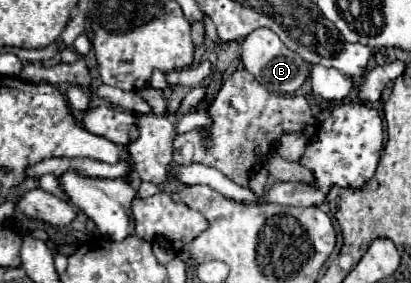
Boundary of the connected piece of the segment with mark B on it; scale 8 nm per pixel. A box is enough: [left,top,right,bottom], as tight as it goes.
[240,28,310,94]

